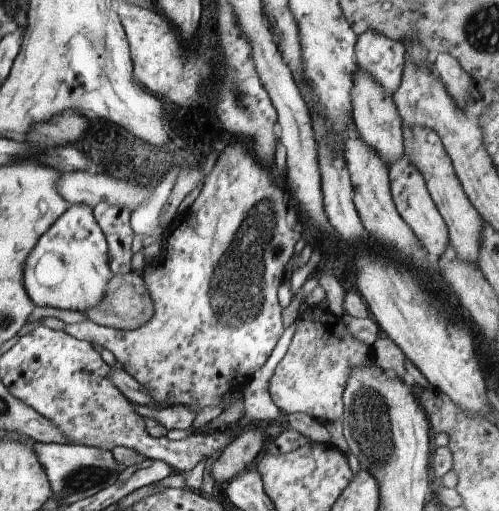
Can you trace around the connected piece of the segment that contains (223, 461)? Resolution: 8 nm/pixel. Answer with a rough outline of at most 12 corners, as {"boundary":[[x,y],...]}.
{"boundary":[[245,429],[211,465],[216,483],[229,481],[261,451],[263,435]]}

